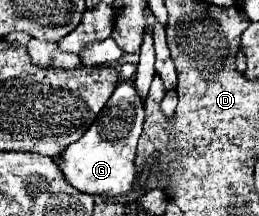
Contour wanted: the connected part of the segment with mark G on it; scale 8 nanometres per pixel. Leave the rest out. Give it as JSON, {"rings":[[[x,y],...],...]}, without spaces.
{"rings":[[[117,84],[113,96],[91,124],[91,128],[81,136],[79,142],[71,144],[61,156],[57,156],[57,166],[61,168],[65,180],[85,194],[101,194],[105,198],[121,198],[131,192],[135,178],[135,150],[143,132],[145,108],[143,98],[133,84]]]}

